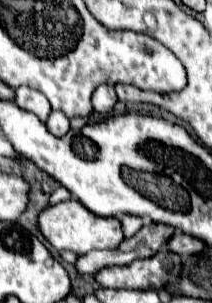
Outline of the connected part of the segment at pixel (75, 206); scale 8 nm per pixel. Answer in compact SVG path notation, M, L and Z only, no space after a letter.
M69 199L69 201L61 201L57 205L47 205L41 215L37 215L37 223L39 223L39 231L41 235L57 249L69 249L77 255L85 255L91 249L113 249L119 247L119 243L123 241L123 231L121 231L121 223L115 217L97 217L93 215L89 209L85 209L77 199Z

